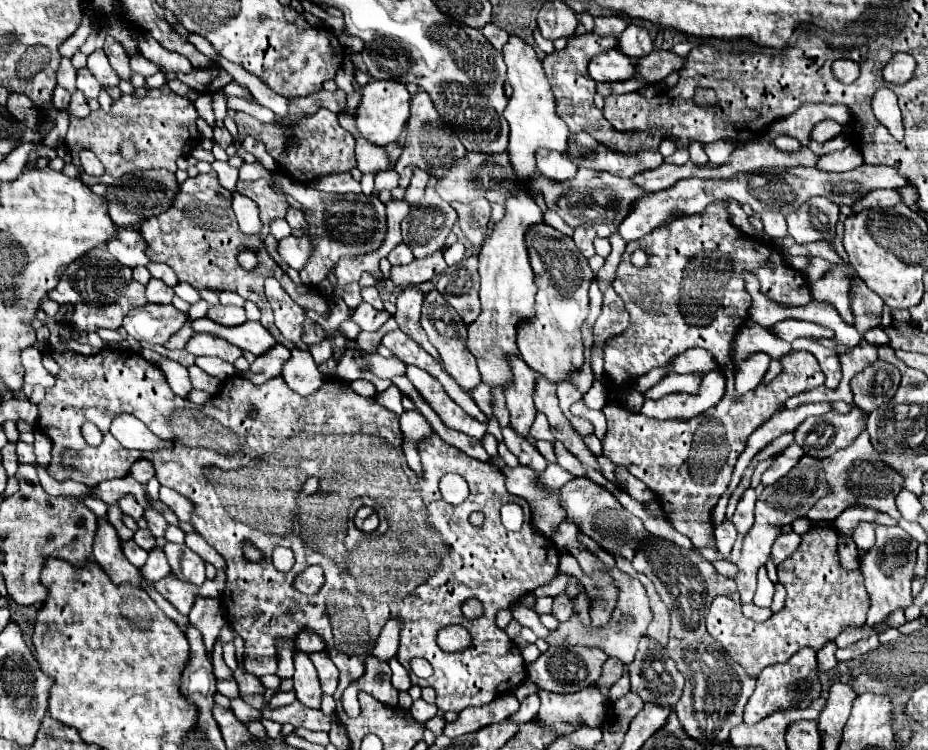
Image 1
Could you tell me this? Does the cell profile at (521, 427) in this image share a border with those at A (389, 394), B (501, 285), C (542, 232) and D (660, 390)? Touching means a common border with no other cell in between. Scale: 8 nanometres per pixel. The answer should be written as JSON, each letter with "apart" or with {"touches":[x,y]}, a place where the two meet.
{"A":"apart","B":{"touches":[509,368]},"C":{"touches":[528,365]},"D":"apart"}

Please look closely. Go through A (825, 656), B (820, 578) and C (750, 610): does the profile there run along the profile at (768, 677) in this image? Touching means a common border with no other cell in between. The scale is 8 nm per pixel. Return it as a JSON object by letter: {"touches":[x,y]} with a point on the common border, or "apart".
{"A":{"touches":[816,662]},"B":{"touches":[790,657]},"C":"apart"}

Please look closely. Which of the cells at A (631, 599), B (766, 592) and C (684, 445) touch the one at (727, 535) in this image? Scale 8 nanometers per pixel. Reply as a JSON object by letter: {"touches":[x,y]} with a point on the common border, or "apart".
{"A":"apart","B":"apart","C":{"touches":[715,540]}}

